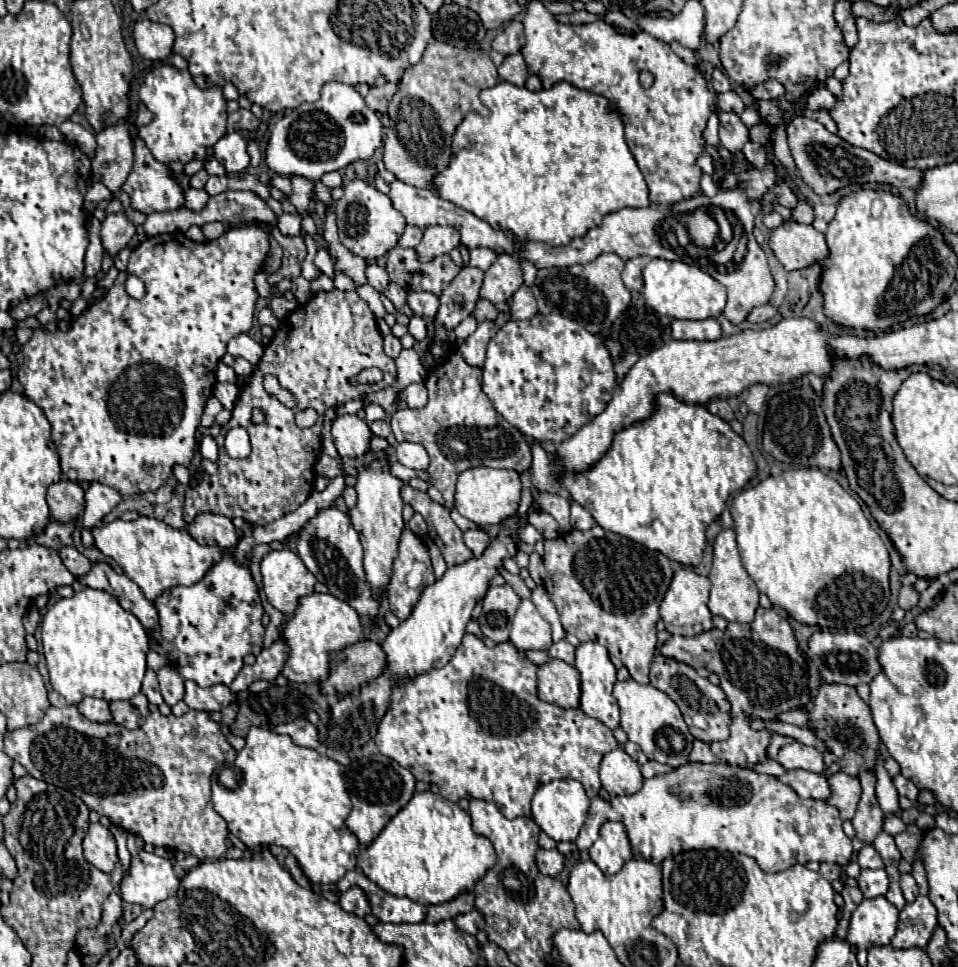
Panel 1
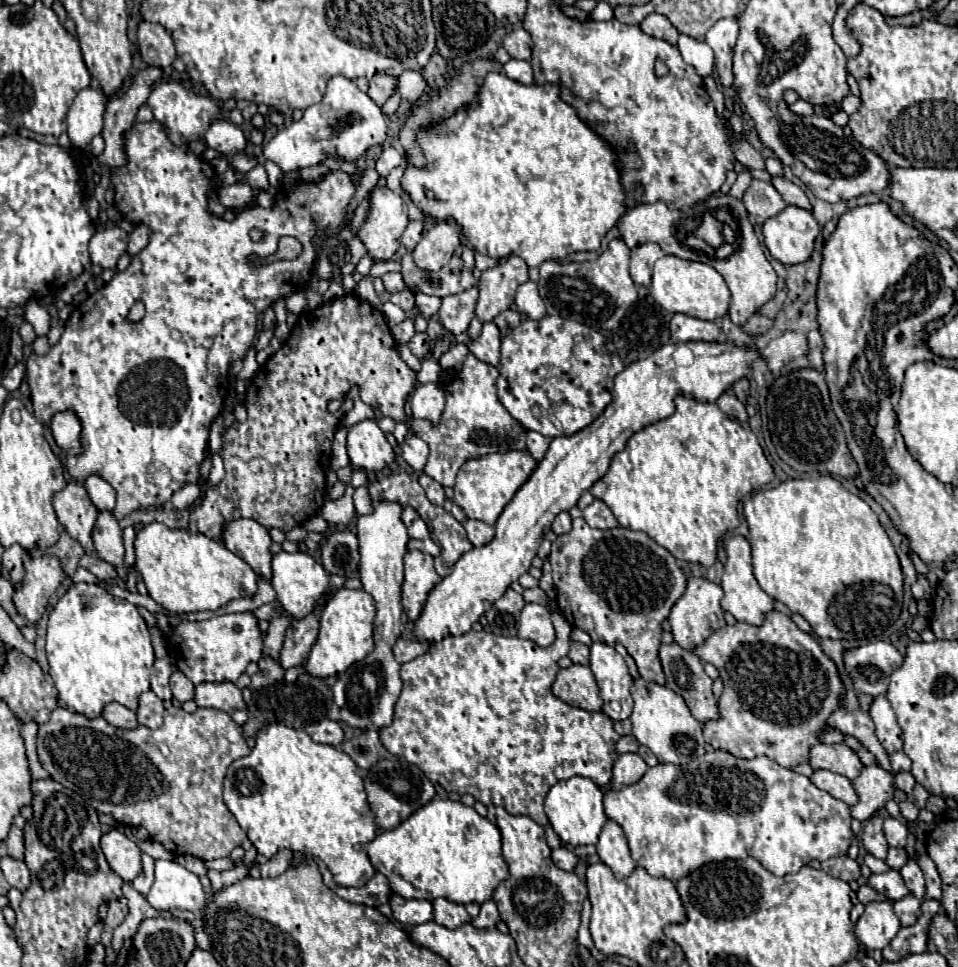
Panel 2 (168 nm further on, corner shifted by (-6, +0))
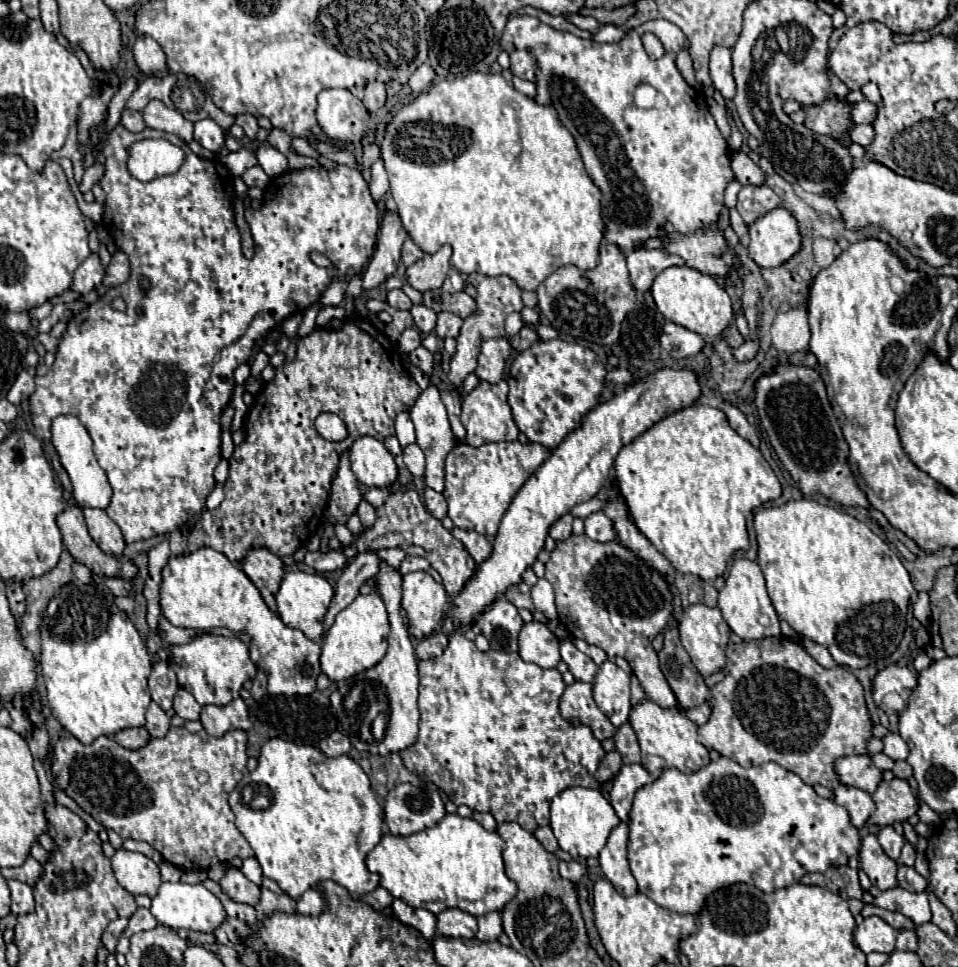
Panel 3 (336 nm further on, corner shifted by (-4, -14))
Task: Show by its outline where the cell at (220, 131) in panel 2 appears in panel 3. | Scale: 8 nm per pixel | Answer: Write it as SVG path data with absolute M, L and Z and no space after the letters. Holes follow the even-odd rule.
M210 118L194 124L194 140L206 150L218 154L224 148L224 130Z

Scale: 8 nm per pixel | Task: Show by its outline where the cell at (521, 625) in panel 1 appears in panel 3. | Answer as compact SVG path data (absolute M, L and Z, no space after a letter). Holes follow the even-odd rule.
M532 620L524 624L518 636L518 644L518 654L524 662L532 662L542 668L556 668L560 662L560 642L554 632L548 630L548 626L542 622Z

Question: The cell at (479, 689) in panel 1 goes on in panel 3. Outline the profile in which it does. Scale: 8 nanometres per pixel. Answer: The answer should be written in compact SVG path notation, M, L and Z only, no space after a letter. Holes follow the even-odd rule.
M452 632L448 634L448 646L444 650L442 656L438 658L430 658L430 660L424 660L424 662L418 662L418 674L420 674L420 696L418 696L418 710L420 710L420 732L418 732L418 738L412 746L408 746L406 750L398 752L406 770L416 774L422 782L432 782L436 784L440 790L444 790L448 794L448 798L460 806L468 806L472 808L474 812L490 812L496 822L518 822L524 830L528 832L534 832L538 826L546 826L548 824L548 818L550 818L550 802L552 798L570 788L570 786L584 786L584 788L594 788L598 790L600 788L600 782L596 780L596 770L600 766L600 762L604 760L606 752L600 744L600 740L592 734L592 728L586 726L586 724L572 724L568 720L564 720L560 716L560 710L558 710L558 700L566 688L564 680L562 680L562 674L556 670L556 668L540 668L538 664L528 664L524 662L518 652L480 652L476 648L474 642L466 640L464 634L458 634L458 632Z

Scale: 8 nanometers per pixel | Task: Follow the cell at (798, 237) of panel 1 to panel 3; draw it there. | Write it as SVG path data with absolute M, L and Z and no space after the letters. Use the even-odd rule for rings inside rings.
M774 208L748 226L750 258L762 268L778 268L802 248L798 222L786 208Z

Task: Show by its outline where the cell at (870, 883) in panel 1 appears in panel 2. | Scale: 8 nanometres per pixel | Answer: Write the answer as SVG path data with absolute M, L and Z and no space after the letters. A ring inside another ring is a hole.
M890 870L886 874L872 874L870 880L868 880L868 884L874 890L878 890L880 894L884 894L884 896L888 896L892 900L900 900L900 898L904 898L904 896L910 894L910 890L906 888L902 876L896 870Z

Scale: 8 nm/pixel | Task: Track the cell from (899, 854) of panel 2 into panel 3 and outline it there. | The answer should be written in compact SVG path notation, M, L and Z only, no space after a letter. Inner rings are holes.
M906 842L896 864L898 864L898 866L914 866L914 858L916 858L916 850L914 850L914 846L910 846L910 844Z

